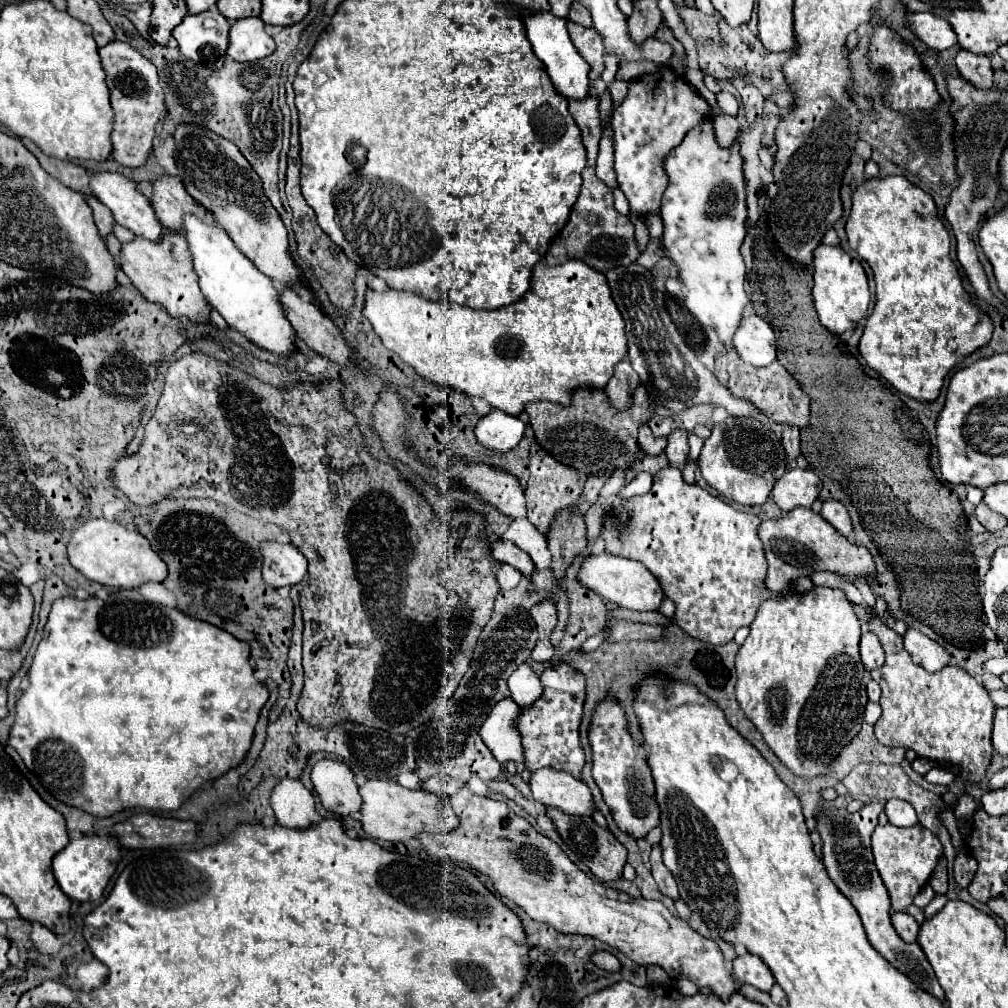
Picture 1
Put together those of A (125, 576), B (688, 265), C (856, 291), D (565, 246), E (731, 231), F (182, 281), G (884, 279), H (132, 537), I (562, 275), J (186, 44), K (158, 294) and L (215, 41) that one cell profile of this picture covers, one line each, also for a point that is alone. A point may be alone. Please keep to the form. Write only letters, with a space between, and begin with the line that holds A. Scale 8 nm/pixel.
A H
B E
C
D
F K
G
I
J L

